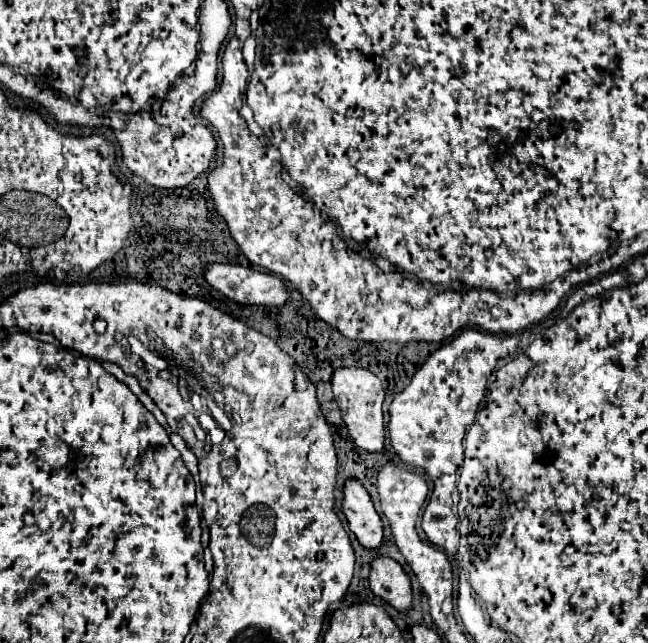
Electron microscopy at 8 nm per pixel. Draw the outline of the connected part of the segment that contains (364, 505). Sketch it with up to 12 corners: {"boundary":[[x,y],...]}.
{"boundary":[[356,477],[344,483],[342,513],[364,547],[382,543],[382,521]]}

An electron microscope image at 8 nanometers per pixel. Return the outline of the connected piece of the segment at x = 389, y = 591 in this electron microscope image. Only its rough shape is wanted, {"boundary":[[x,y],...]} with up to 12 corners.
{"boundary":[[392,557],[370,561],[370,589],[408,611],[410,579]]}

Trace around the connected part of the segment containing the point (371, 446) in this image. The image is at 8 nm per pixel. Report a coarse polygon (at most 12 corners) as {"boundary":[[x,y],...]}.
{"boundary":[[360,367],[332,373],[332,393],[358,447],[384,447],[384,389]]}

